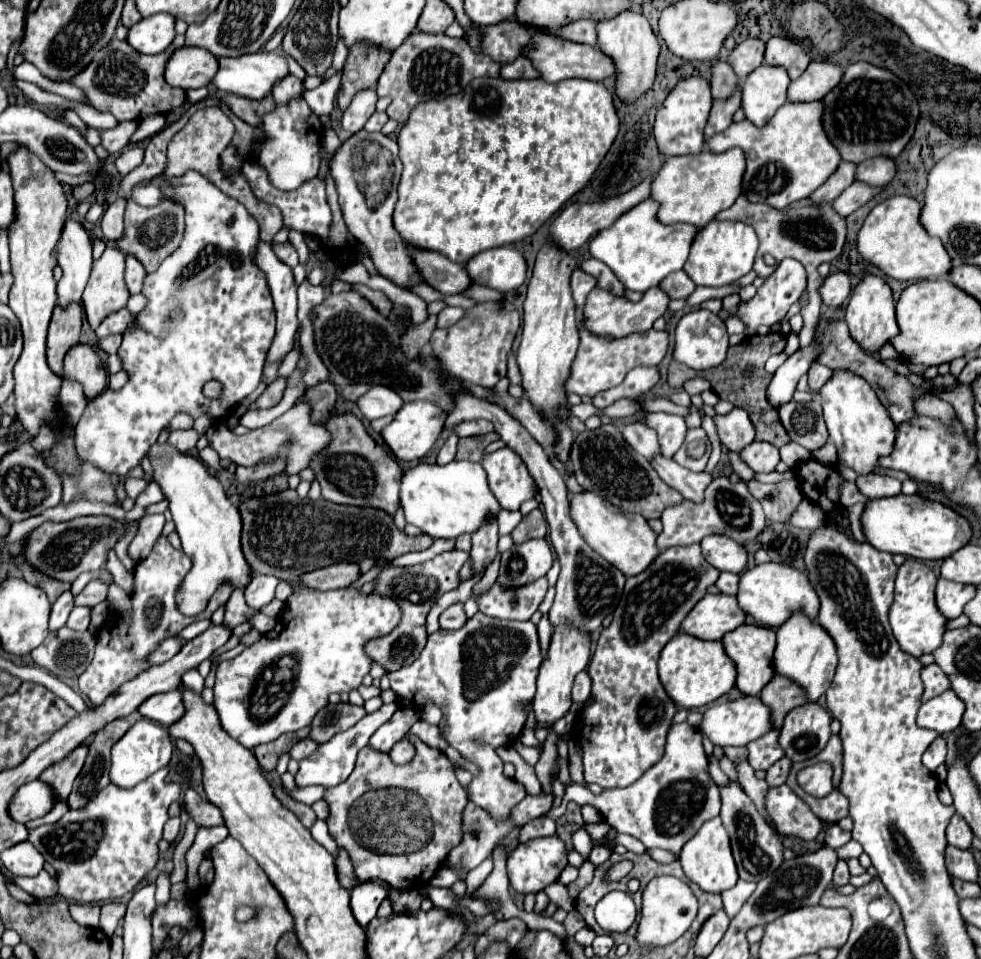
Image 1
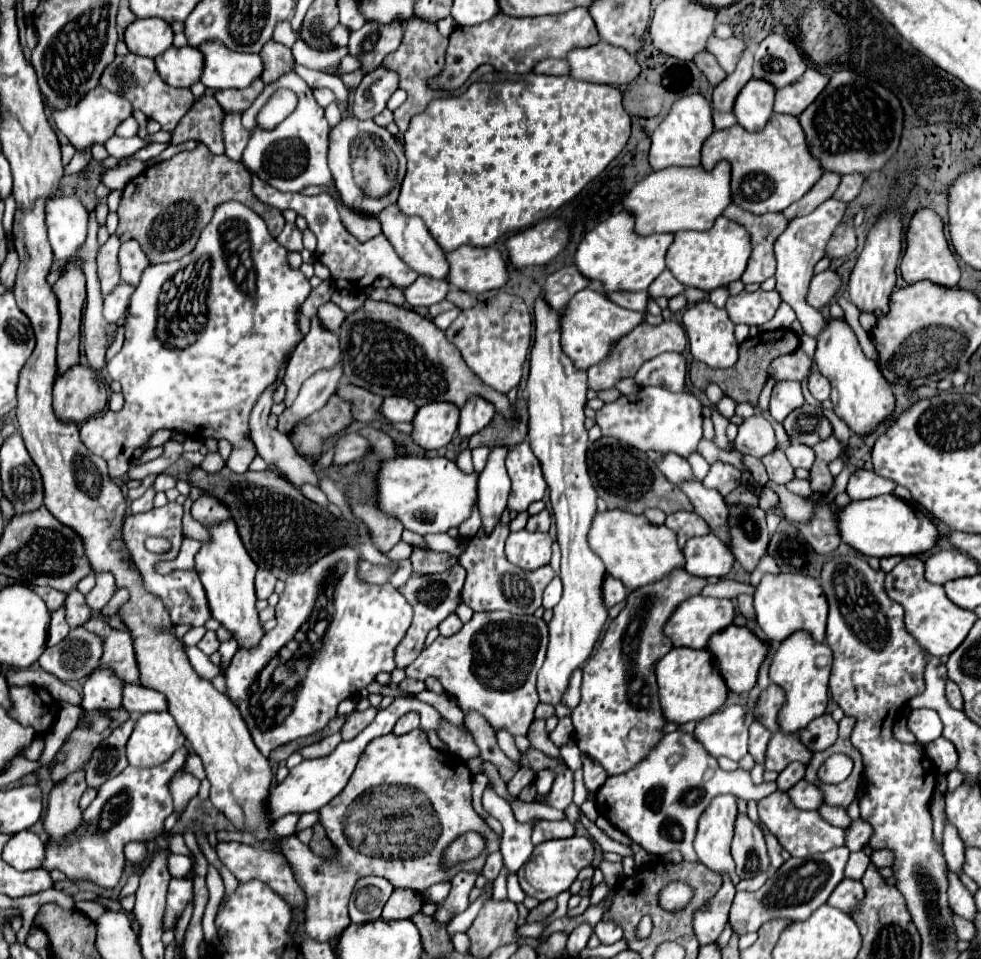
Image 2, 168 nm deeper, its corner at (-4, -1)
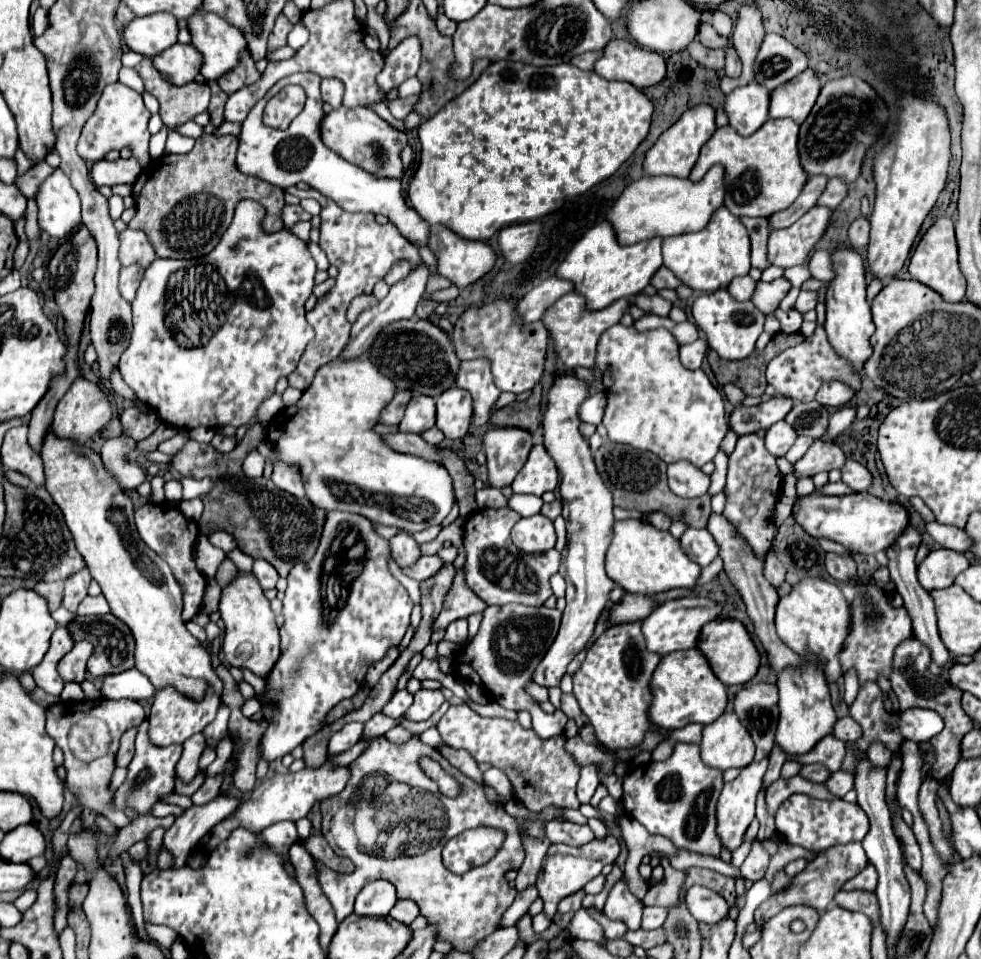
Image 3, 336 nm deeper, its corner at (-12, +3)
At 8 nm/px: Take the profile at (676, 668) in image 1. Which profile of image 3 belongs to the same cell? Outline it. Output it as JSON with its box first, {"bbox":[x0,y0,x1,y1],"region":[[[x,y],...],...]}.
{"bbox":[648,649,726,731],"region":[[[698,649],[676,651],[672,655],[662,657],[650,681],[652,703],[648,709],[648,719],[658,725],[662,731],[674,731],[686,727],[688,723],[708,725],[716,721],[726,709],[726,685],[712,673],[708,661]]]}

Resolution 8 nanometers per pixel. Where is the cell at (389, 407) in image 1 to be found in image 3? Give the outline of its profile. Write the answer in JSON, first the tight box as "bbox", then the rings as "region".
{"bbox":[400,395,436,433],"region":[[[416,395],[406,407],[406,415],[400,423],[400,431],[404,433],[424,433],[436,423],[436,403],[432,397]]]}

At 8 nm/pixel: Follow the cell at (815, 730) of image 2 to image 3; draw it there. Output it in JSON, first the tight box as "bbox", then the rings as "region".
{"bbox":[832,717,862,741],"region":[[[842,717],[836,721],[832,735],[840,741],[858,741],[862,735],[862,729],[858,727],[858,723],[852,717]]]}

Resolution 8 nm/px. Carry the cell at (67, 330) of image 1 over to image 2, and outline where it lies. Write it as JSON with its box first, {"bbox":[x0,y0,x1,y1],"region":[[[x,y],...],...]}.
{"bbox":[54,263,86,373],"region":[[[68,263],[62,277],[54,283],[54,293],[60,307],[58,335],[58,373],[80,361],[80,321],[86,301],[86,279],[82,269]]]}

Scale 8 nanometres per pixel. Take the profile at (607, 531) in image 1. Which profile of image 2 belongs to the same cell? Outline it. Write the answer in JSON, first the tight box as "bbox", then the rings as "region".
{"bbox":[588,509,684,591],"region":[[[620,509],[596,513],[588,541],[592,551],[596,551],[602,559],[606,571],[620,579],[630,591],[662,579],[676,567],[684,567],[684,555],[678,549],[676,533],[666,525],[652,525],[644,515],[634,515]]]}

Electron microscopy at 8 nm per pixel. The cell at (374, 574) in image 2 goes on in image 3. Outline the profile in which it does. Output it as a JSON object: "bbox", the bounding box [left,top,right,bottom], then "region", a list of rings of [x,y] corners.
{"bbox":[402,555,444,581],"region":[[[424,555],[424,557],[418,559],[416,565],[404,569],[402,573],[412,577],[412,579],[416,579],[416,581],[426,581],[426,579],[434,577],[442,567],[444,567],[444,561],[438,555],[430,555],[430,557]]]}

